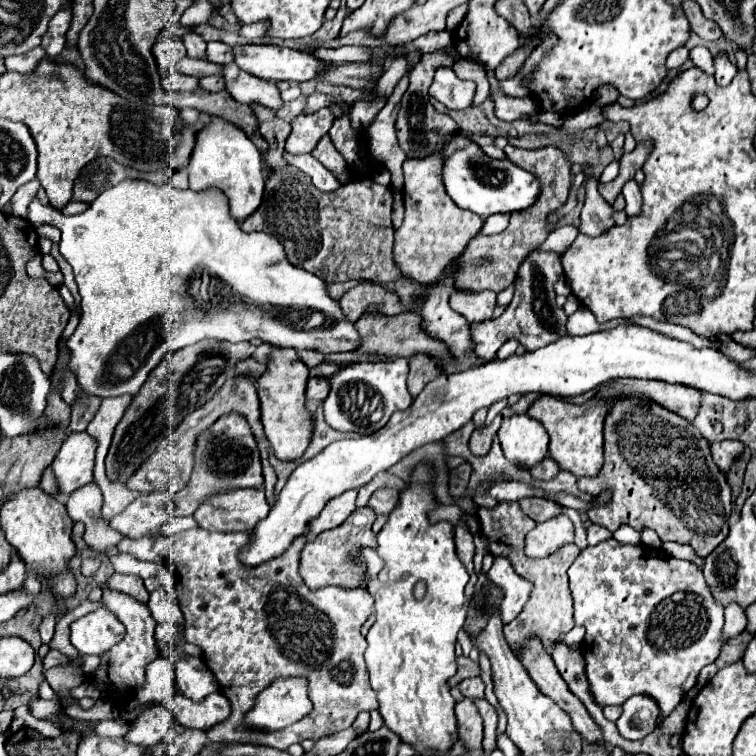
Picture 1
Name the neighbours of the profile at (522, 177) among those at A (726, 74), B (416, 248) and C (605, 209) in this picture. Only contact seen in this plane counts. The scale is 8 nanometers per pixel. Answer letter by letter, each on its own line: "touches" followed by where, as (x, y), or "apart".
A: apart
B: touches (444, 185)
C: apart

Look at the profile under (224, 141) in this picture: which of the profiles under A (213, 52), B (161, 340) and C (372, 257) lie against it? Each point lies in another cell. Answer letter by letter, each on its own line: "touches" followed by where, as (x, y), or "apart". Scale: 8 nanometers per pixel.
A: apart
B: touches (224, 196)
C: touches (261, 200)

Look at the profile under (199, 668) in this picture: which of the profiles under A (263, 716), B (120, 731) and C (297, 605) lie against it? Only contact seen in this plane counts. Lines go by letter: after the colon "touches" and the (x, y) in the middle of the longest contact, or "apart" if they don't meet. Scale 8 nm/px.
A: apart
B: apart
C: touches (211, 671)

